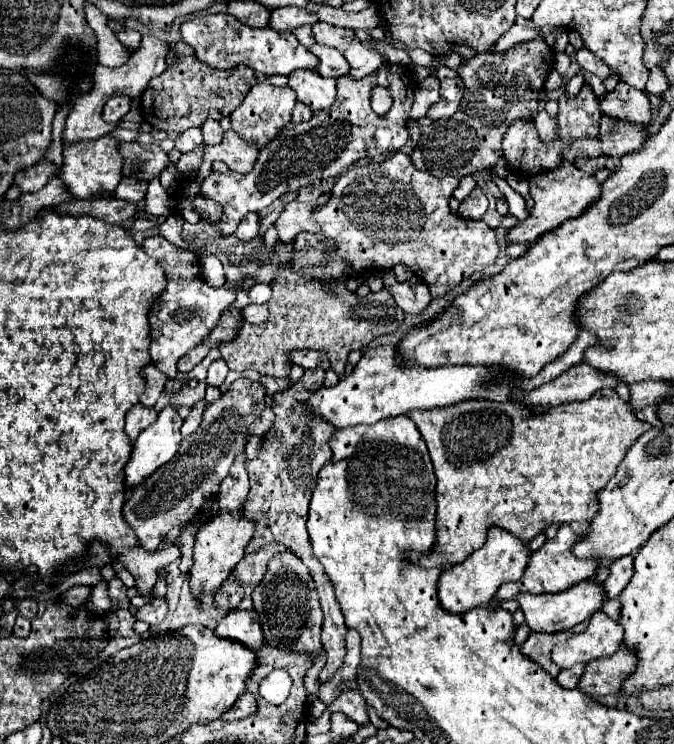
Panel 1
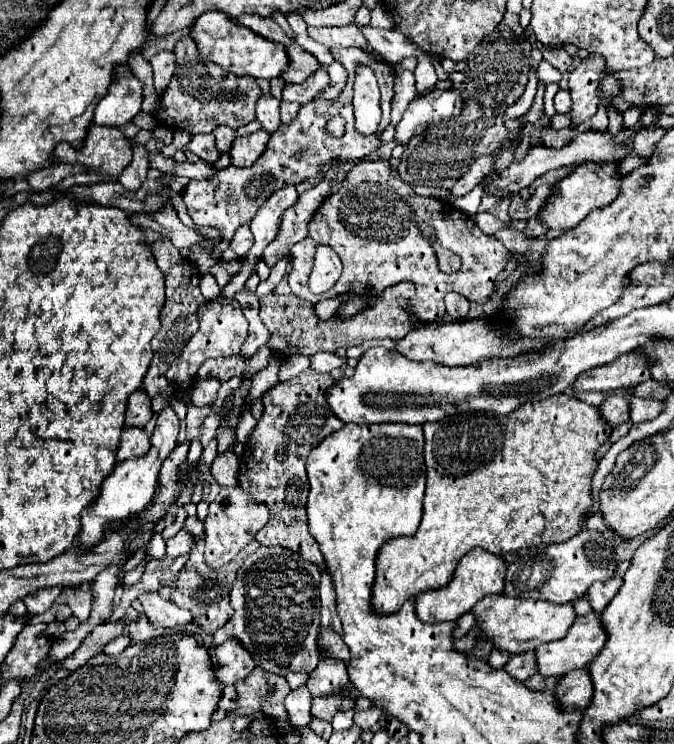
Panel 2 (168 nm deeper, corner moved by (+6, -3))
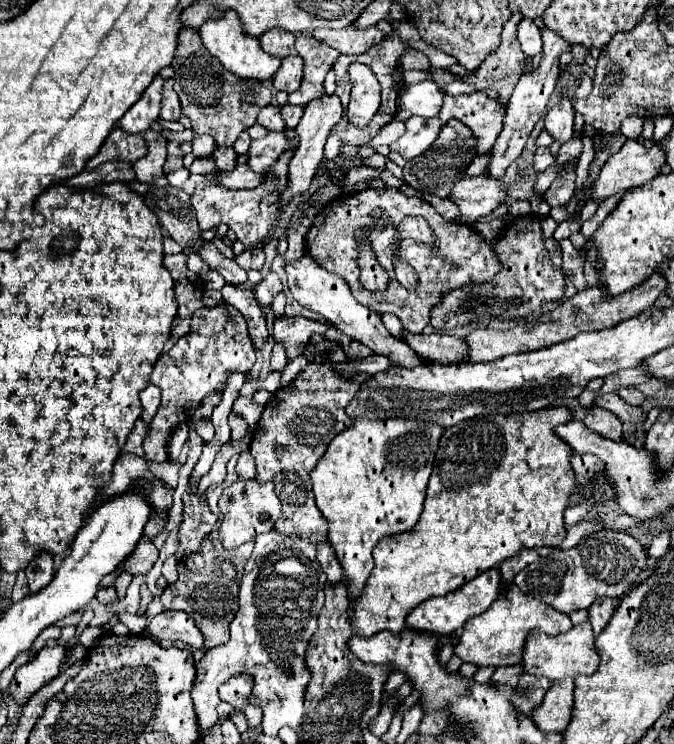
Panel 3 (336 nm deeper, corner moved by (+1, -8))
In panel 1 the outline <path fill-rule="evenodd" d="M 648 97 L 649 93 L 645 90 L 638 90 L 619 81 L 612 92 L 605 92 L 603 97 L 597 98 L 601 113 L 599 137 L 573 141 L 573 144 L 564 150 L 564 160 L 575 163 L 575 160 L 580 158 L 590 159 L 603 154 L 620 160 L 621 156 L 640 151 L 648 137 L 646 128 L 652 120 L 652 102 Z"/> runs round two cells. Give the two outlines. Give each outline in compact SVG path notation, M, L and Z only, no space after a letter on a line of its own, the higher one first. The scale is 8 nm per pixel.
M619 81L612 92L605 92L603 97L597 98L597 105L603 116L647 128L652 120L653 109L648 97L649 93L645 90L638 90Z
M601 115L599 137L573 141L564 150L563 157L572 163L580 158L590 159L603 154L620 160L621 156L640 151L647 137L644 125L629 124L628 121Z

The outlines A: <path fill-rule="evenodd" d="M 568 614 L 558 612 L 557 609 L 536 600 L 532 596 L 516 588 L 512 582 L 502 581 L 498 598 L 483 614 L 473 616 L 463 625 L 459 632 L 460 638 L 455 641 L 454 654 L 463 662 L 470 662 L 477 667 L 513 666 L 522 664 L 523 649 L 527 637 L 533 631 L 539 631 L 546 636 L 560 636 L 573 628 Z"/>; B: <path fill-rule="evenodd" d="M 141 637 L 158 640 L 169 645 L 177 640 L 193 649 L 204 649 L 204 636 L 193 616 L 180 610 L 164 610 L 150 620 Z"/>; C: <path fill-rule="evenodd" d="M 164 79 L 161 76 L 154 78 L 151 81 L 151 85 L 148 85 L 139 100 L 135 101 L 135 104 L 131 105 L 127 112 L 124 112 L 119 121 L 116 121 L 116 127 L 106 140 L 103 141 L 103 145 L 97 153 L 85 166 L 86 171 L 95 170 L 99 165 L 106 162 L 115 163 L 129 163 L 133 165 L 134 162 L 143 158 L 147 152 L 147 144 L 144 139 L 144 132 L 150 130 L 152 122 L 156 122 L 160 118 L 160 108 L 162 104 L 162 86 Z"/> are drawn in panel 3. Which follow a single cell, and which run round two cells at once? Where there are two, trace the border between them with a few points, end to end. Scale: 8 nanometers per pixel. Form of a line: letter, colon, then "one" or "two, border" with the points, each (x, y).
A: one
B: one
C: two, border (116, 127), (120, 127), (124, 131), (140, 132), (142, 134)

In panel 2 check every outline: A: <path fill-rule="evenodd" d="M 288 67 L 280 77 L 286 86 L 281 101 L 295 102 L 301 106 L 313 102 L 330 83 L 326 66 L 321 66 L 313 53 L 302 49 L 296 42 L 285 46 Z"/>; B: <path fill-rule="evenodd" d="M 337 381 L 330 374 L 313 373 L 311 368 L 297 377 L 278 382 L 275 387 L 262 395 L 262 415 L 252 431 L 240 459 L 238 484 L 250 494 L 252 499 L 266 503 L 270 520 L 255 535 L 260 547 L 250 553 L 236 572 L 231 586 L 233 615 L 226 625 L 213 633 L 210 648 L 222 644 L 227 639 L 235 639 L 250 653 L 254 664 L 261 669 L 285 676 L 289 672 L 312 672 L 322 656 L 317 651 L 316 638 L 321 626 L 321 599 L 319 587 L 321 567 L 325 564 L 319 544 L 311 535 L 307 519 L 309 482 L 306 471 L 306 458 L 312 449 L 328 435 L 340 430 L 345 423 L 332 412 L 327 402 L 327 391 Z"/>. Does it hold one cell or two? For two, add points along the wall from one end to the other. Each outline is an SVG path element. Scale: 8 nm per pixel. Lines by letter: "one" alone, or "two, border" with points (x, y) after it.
A: two, border (321, 66), (304, 80), (297, 83), (288, 82), (286, 84)
B: two, border (260, 546), (279, 545), (288, 547), (320, 568)

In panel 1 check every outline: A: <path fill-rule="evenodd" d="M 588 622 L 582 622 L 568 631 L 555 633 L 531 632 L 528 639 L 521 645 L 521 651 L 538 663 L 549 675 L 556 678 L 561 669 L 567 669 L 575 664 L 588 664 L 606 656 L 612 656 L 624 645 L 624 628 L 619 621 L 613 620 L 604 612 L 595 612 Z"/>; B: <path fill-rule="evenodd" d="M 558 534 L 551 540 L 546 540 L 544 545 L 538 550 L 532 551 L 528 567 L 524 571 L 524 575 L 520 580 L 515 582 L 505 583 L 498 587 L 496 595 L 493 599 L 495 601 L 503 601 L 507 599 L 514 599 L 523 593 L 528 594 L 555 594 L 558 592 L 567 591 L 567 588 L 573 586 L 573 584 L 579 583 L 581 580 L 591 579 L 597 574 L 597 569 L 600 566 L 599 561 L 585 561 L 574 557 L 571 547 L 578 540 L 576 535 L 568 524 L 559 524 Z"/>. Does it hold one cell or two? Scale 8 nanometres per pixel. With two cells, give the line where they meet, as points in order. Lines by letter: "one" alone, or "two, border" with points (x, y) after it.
A: two, border (588, 624), (581, 631), (557, 643), (551, 650), (551, 659), (560, 669)
B: one

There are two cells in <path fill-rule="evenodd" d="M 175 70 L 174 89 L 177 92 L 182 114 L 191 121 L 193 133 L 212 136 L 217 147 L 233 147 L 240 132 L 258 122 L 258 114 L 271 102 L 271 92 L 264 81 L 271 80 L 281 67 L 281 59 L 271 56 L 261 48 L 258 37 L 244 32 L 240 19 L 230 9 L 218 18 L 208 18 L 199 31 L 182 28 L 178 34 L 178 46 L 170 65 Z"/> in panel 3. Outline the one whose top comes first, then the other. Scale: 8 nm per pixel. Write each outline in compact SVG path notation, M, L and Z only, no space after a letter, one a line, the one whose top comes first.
M230 9L220 13L218 18L205 20L199 28L199 36L207 51L238 78L254 79L260 82L268 81L281 67L281 59L265 52L261 48L258 37L244 32L244 28L240 25L240 19L236 16L235 11Z
M182 28L178 46L170 65L175 70L174 89L182 114L191 121L193 133L212 136L217 147L233 147L240 132L258 122L258 114L271 102L271 92L264 82L238 78L213 57L199 36L199 31Z

